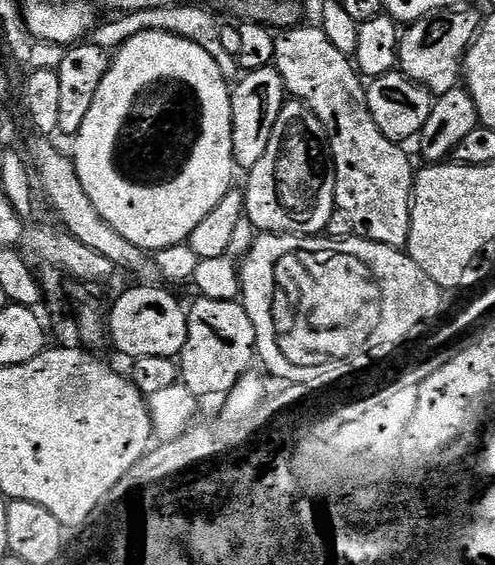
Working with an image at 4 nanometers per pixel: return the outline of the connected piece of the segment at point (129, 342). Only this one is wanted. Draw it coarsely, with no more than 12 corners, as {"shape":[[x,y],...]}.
{"shape":[[134,286],[108,310],[127,359],[177,359],[188,313],[158,286]]}

